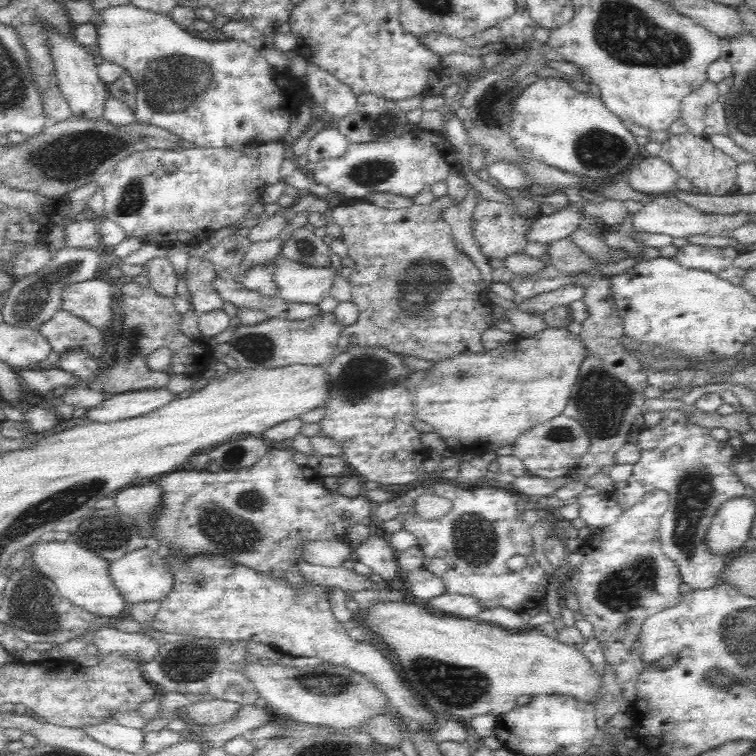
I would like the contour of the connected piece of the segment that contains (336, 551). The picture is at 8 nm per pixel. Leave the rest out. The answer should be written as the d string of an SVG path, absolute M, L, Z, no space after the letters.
M306 540L302 544L301 559L316 566L340 566L344 560L353 559L353 547L346 540Z

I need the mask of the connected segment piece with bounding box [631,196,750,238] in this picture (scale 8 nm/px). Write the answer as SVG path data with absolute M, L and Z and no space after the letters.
M664 196L653 198L647 205L643 206L640 212L633 214L631 218L632 230L634 231L646 232L646 234L668 234L672 238L685 238L690 236L690 234L706 235L712 234L712 232L729 235L730 231L734 230L736 226L742 226L742 224L750 222L748 217L742 217L742 215L722 216L720 214L704 214L704 212L688 207L688 205L675 196L670 196L670 198L664 198Z

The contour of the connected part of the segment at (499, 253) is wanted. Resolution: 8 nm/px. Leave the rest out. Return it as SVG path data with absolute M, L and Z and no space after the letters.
M494 200L480 201L473 215L474 240L482 255L489 260L504 261L514 254L525 253L525 248L529 244L527 239L529 217L518 215L510 206Z

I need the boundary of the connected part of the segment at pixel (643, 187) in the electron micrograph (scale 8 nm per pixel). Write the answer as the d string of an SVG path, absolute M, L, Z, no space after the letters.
M641 156L626 176L629 186L637 192L655 196L675 189L677 173L659 157Z

